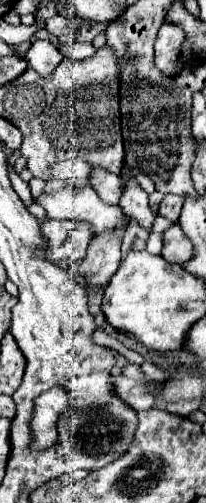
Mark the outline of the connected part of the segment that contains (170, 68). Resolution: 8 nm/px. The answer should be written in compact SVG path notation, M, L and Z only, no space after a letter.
M162 24L162 28L158 30L156 42L154 42L154 50L156 50L154 64L162 74L172 76L184 40L186 40L186 34L176 24Z

